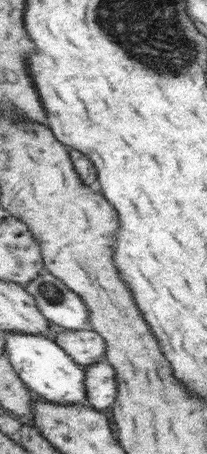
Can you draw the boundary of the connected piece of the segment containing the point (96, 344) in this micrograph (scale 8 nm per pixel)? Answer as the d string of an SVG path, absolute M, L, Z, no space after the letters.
M65 330L54 340L77 364L105 362L106 344L94 330Z

